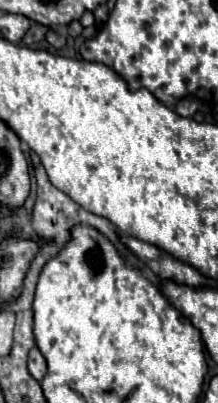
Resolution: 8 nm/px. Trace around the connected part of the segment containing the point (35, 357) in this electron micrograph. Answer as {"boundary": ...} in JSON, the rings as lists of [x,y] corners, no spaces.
{"boundary":[[[36,346],[30,350],[30,356],[28,356],[28,370],[30,370],[30,374],[32,374],[38,382],[44,378],[44,372],[46,372],[46,360],[44,360],[42,352],[40,352]]]}

